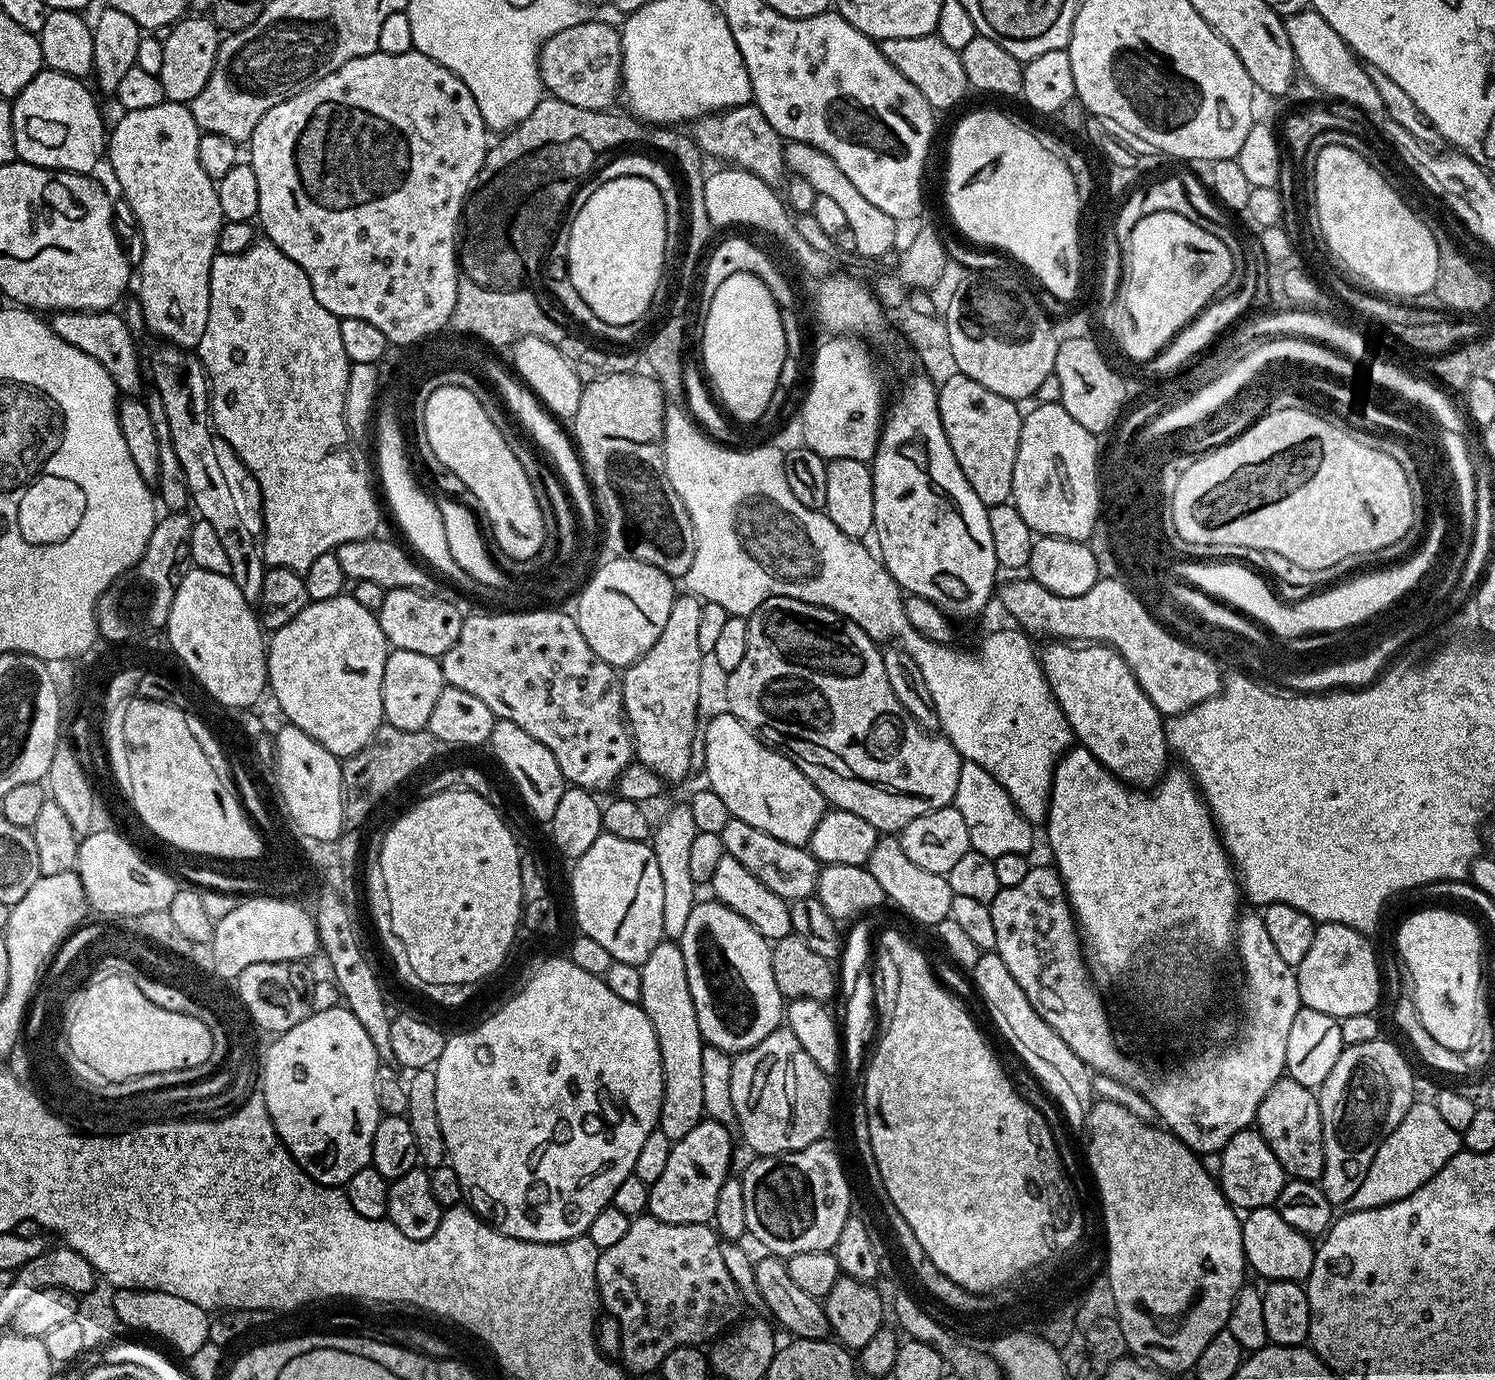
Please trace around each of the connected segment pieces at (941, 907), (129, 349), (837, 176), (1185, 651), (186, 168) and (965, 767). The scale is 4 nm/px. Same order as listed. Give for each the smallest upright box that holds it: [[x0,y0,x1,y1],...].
[[866,834,952,926],[50,311,146,396],[784,140,896,261],[998,578,1222,718],[106,103,226,350],[952,760,1035,859]]

